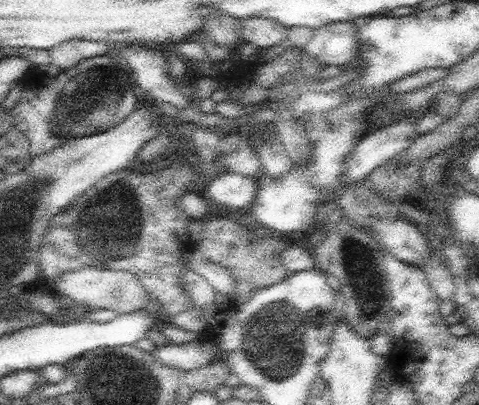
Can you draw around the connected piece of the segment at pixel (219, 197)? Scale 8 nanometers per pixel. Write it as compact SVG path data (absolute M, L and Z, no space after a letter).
M228 171L211 181L206 195L214 208L238 210L255 202L259 188L257 180L258 176L244 176Z

